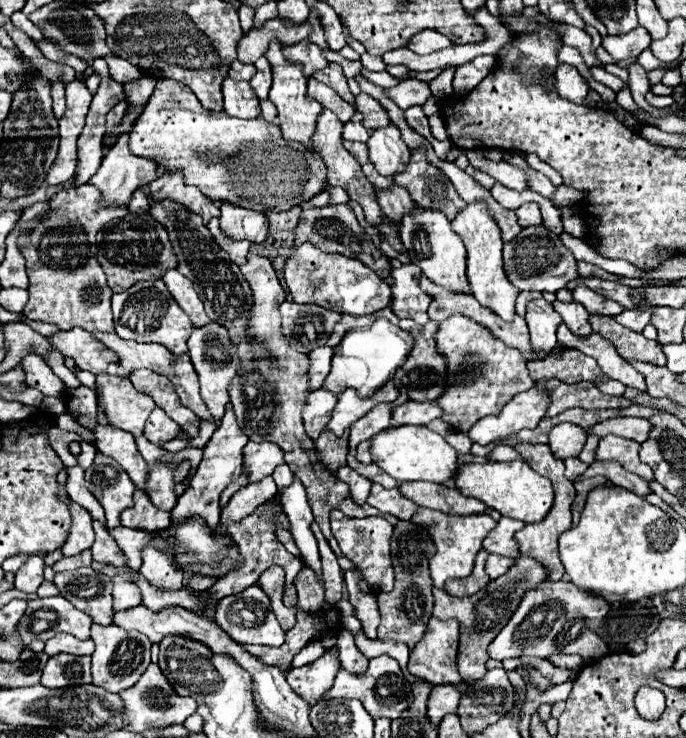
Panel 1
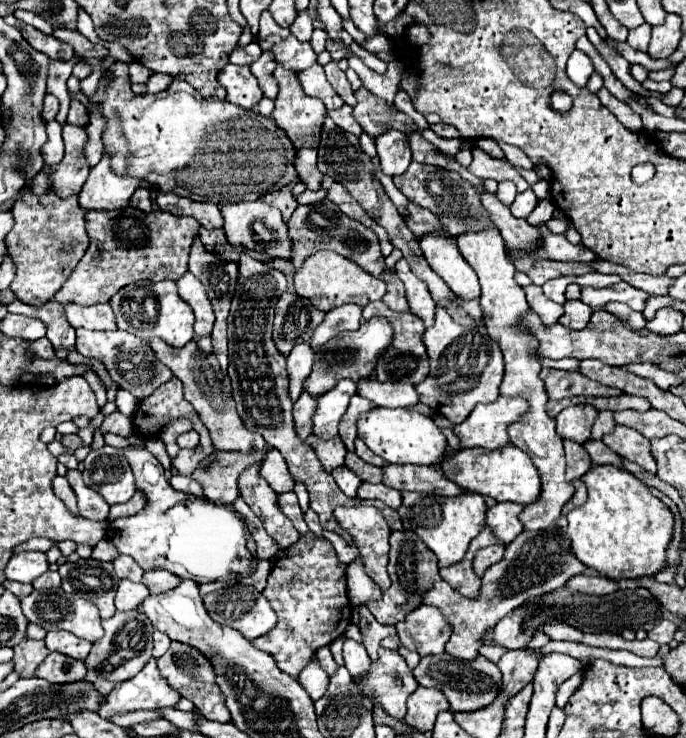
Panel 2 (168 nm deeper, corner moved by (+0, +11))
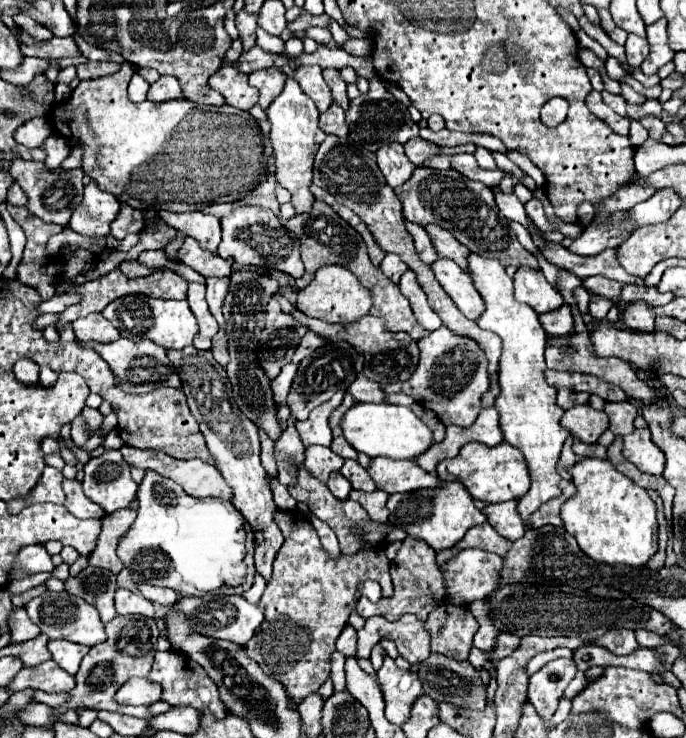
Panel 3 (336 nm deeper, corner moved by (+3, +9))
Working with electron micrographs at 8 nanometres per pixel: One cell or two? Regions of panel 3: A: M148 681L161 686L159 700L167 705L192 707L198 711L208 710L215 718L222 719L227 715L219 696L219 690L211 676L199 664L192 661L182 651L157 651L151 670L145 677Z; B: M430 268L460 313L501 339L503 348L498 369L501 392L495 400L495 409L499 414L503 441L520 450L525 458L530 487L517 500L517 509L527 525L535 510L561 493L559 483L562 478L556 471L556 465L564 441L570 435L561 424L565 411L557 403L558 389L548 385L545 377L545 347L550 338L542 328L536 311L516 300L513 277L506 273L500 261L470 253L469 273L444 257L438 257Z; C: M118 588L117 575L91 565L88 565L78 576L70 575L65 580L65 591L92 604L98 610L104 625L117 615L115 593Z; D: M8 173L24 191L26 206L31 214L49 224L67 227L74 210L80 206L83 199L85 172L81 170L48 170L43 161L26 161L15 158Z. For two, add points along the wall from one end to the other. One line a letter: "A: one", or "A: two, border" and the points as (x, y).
A: one
B: two, border (469, 272), (473, 286), (484, 303), (483, 311), (477, 318), (477, 321)
C: one
D: one

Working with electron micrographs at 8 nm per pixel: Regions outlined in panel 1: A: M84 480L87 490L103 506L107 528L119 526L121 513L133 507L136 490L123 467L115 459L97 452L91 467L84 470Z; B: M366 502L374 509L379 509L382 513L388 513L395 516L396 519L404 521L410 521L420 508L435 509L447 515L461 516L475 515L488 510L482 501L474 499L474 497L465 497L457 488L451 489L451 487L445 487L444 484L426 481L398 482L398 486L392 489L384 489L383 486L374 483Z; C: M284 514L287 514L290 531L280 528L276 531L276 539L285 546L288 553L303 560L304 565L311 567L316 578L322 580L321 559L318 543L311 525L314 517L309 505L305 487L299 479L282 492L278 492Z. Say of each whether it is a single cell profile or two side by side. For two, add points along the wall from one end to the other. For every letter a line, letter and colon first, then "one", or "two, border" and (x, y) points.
A: one
B: two, border (398, 486), (398, 490), (419, 508)
C: two, border (290, 531), (295, 544), (300, 557)

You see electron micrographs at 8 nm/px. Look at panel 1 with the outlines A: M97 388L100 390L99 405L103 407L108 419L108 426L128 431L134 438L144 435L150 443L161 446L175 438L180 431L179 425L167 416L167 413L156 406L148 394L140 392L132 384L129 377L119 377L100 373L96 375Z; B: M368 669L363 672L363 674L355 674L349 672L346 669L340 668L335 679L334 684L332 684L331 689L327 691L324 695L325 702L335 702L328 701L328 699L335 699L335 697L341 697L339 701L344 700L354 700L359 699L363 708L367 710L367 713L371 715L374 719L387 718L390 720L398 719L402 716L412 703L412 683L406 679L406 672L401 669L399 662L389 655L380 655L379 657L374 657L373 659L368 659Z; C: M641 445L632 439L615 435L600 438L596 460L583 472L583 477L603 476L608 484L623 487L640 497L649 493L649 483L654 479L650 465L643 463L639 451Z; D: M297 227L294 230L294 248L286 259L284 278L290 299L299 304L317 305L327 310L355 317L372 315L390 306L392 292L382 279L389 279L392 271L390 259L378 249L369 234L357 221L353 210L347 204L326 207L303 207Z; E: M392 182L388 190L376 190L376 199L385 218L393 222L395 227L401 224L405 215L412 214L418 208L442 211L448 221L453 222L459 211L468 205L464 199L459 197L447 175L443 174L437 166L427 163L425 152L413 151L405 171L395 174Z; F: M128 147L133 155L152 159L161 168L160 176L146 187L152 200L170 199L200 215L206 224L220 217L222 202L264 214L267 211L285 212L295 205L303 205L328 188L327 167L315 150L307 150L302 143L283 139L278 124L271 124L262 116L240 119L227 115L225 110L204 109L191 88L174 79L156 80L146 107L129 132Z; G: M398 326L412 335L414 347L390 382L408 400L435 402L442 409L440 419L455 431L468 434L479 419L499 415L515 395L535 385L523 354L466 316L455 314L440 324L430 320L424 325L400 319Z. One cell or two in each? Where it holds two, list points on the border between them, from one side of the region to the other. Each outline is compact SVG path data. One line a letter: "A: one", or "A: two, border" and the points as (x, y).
A: two, border (155, 405), (144, 423), (144, 434)
B: one
C: two, border (596, 460), (618, 461), (629, 471), (650, 481)
D: two, border (295, 247), (302, 242), (311, 242), (325, 252), (337, 252), (356, 258), (381, 279)
E: two, border (393, 184), (402, 186), (418, 207)
F: two, border (161, 171), (177, 171), (186, 183), (196, 186), (206, 196), (221, 202)
G: two, border (439, 324), (433, 338), (435, 349), (445, 360), (445, 388), (434, 401)

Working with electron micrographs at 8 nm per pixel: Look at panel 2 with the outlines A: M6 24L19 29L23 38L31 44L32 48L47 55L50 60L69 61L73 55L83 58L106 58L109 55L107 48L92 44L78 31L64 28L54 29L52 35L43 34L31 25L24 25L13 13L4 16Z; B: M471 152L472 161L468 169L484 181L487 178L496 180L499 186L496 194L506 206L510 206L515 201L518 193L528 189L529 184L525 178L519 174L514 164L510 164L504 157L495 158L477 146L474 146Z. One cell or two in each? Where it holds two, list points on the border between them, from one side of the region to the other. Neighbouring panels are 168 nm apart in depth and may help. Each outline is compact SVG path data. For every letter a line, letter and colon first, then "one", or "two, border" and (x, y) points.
A: two, border (52, 34), (56, 39), (66, 43), (75, 54)
B: two, border (498, 183), (503, 180), (510, 180), (518, 192)

